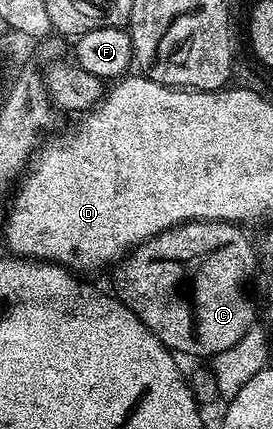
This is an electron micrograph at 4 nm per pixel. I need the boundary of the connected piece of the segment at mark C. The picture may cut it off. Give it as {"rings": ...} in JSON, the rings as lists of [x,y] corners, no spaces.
{"rings":[[[239,225],[231,230],[231,237],[227,237],[229,239],[227,253],[225,253],[225,247],[219,245],[209,253],[201,253],[189,259],[179,259],[173,263],[179,267],[177,291],[189,315],[191,345],[175,337],[173,329],[169,329],[169,321],[161,325],[153,323],[153,279],[147,281],[147,275],[145,275],[147,265],[141,265],[141,259],[147,261],[149,255],[139,253],[139,247],[132,247],[122,262],[114,268],[114,271],[116,270],[114,294],[167,346],[168,351],[187,357],[195,355],[214,357],[217,353],[230,349],[232,345],[237,345],[237,341],[241,341],[241,337],[245,337],[245,333],[257,323],[255,307],[251,304],[249,285],[241,285],[241,283],[252,282],[251,274],[255,271],[257,247],[247,240],[247,235],[243,231],[246,230]]]}

